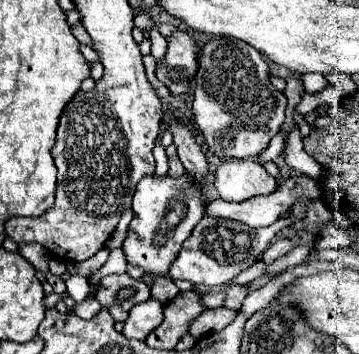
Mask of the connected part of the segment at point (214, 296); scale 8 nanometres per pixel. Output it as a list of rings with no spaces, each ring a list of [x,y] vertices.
[[[208,291],[208,293],[202,293],[202,301],[204,301],[204,307],[208,307],[208,309],[222,307],[224,305],[224,291]]]

